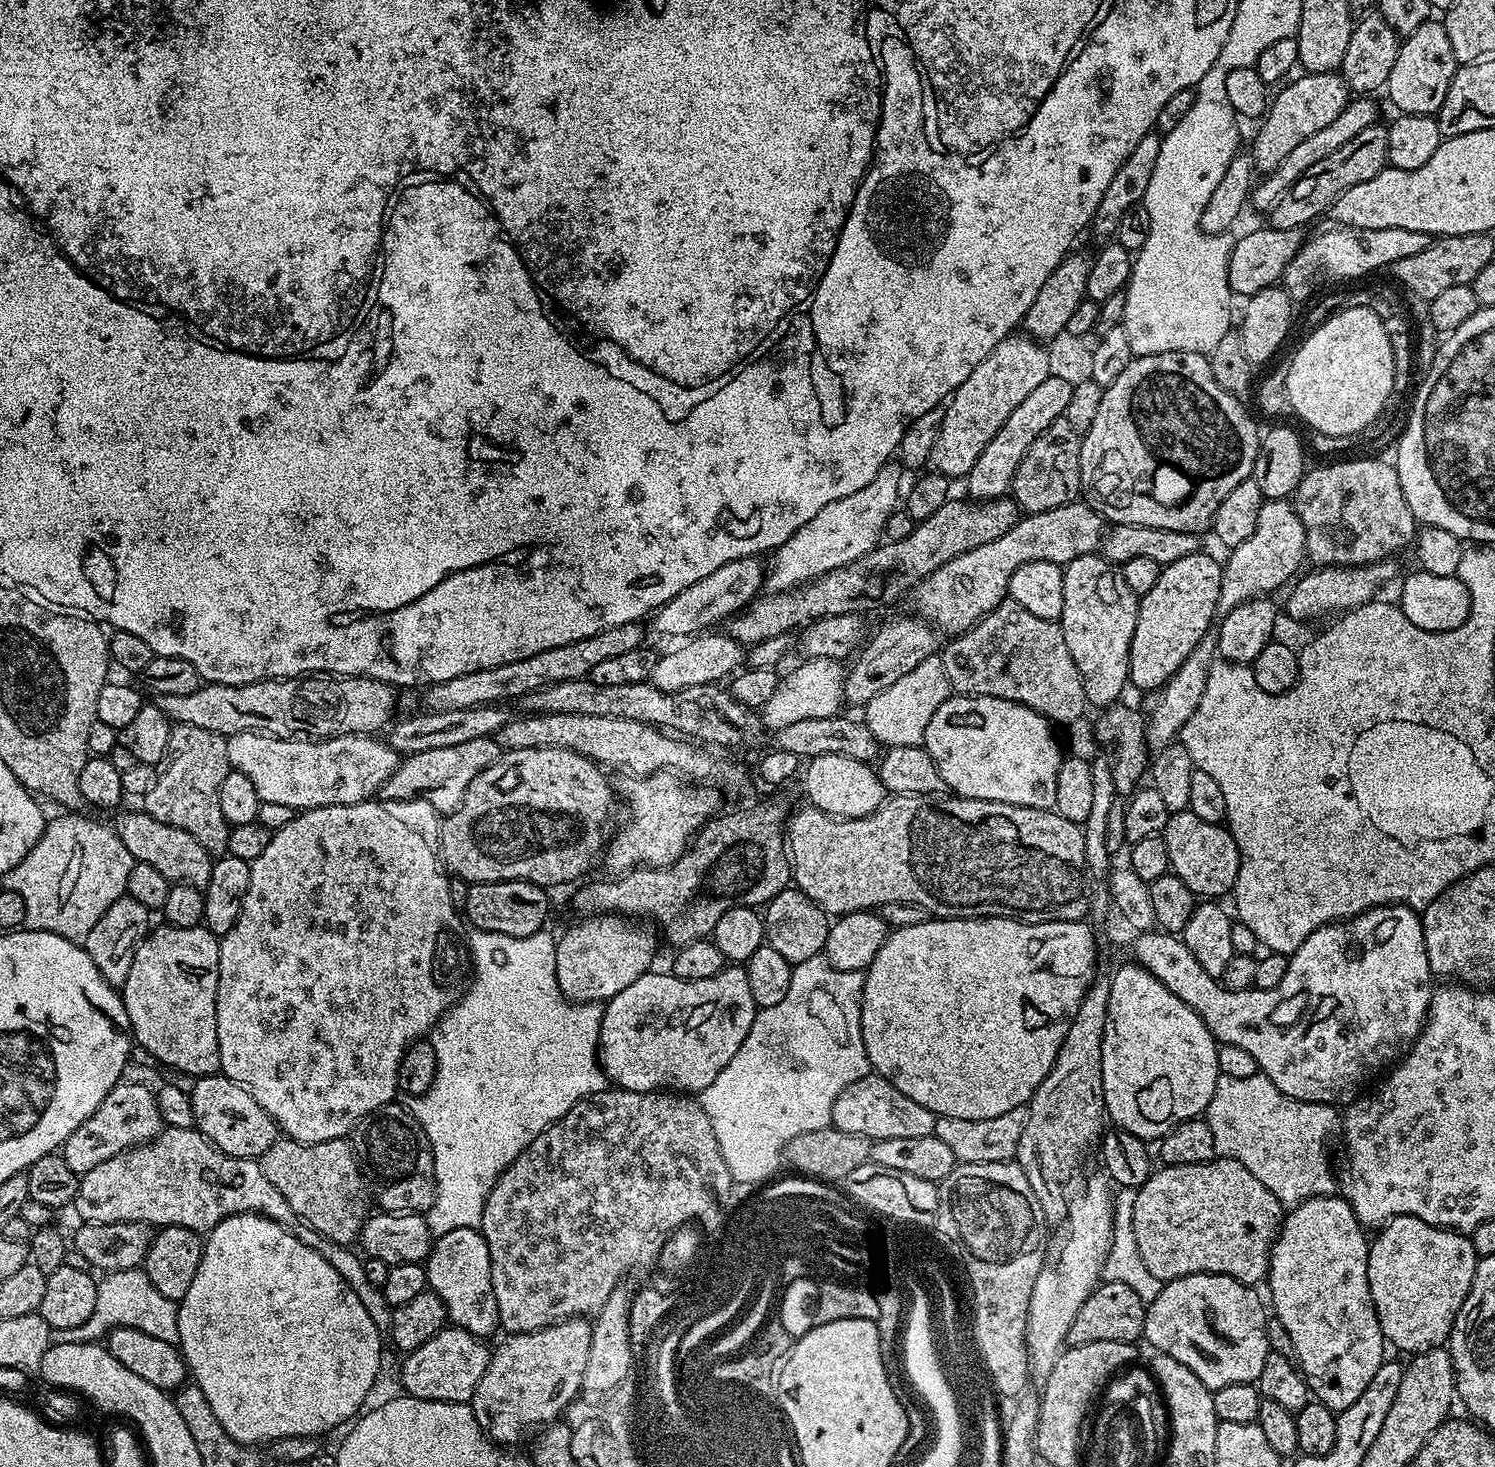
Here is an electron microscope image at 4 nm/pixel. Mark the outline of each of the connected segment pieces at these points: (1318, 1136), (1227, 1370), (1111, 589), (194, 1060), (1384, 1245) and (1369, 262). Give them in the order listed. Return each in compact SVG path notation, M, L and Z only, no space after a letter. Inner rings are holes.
M1263 1074L1250 1078L1218 1078L1214 1098L1206 1113L1210 1134L1214 1134L1214 1150L1217 1157L1234 1162L1242 1162L1281 1206L1295 1206L1315 1196L1330 1196L1337 1191L1336 1176L1332 1173L1332 1160L1328 1157L1328 1139L1332 1131L1338 1128L1338 1112L1331 1104L1302 1102L1282 1094L1274 1082Z
M1199 1272L1167 1281L1161 1287L1158 1298L1147 1305L1143 1339L1149 1340L1157 1353L1174 1358L1182 1362L1182 1366L1194 1370L1207 1388L1215 1390L1222 1386L1234 1386L1234 1382L1250 1384L1259 1381L1262 1362L1266 1362L1266 1354L1270 1350L1267 1342L1270 1316L1265 1301L1264 1304L1260 1301L1256 1291L1255 1287L1238 1282L1233 1276L1223 1276L1217 1272Z
M1102 554L1076 556L1063 565L1062 614L1058 621L1070 658L1078 666L1089 705L1103 710L1117 703L1129 687L1130 642L1140 613L1138 597L1126 586L1123 571Z
M153 927L141 940L130 965L130 974L122 989L128 1026L135 1043L150 1050L164 1068L177 1068L194 1077L214 1076L220 1072L218 1050L218 1018L216 995L218 994L218 954L220 942L210 929Z
M1396 1216L1377 1232L1368 1245L1368 1281L1385 1341L1407 1354L1447 1345L1458 1310L1474 1282L1478 1257L1471 1239L1413 1216Z
M1331 226L1317 236L1309 235L1303 246L1294 254L1294 258L1286 266L1282 277L1282 287L1293 302L1304 300L1312 292L1312 280L1319 276L1329 276L1332 280L1360 280L1379 268L1391 269L1398 258L1410 258L1414 254L1422 254L1432 243L1433 237L1418 230L1370 230L1369 228L1346 228Z

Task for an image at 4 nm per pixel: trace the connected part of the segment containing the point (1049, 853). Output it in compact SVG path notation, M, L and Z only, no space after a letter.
M920 793L893 795L885 799L878 810L862 818L842 820L811 806L803 806L791 813L786 824L786 851L792 865L792 880L806 898L827 912L829 917L845 916L851 912L883 909L885 904L917 904L925 913L936 918L971 918L974 916L1008 916L1025 920L1027 924L1041 924L1047 920L1084 920L1090 912L1090 892L1086 887L1084 867L1084 829L1047 808L1027 808L993 800L968 800L955 794L923 796Z

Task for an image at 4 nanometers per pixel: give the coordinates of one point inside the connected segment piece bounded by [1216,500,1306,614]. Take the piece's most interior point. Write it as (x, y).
(1271, 555)

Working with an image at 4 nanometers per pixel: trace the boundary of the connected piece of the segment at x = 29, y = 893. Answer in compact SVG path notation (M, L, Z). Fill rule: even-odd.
M60 814L57 820L49 819L44 825L44 832L38 838L38 842L2 878L5 885L10 886L11 891L17 892L26 902L25 925L34 932L49 932L58 934L67 940L83 941L94 925L118 898L128 891L128 879L133 866L132 855L126 846L122 846L122 838L116 832L115 827L104 824L95 824L92 820L83 820L80 814Z

